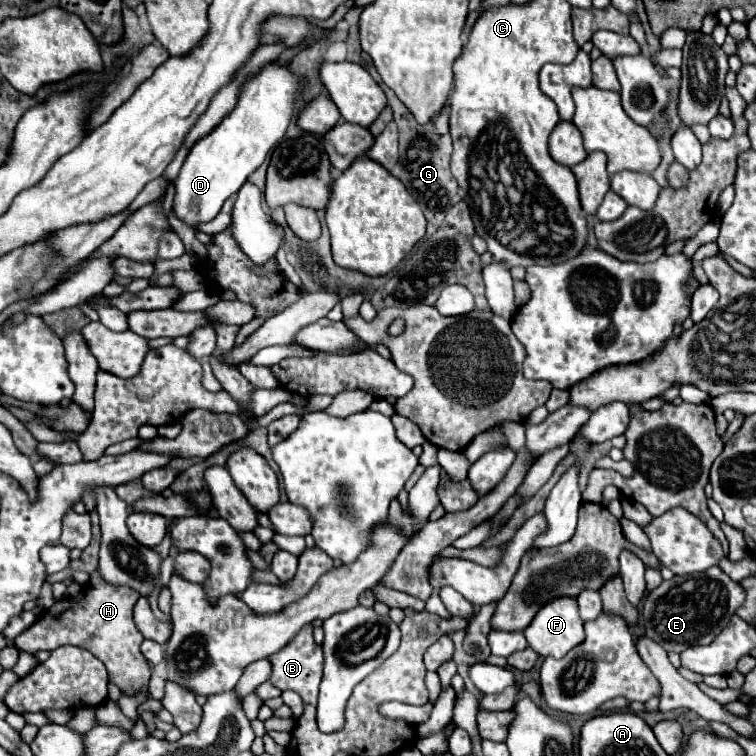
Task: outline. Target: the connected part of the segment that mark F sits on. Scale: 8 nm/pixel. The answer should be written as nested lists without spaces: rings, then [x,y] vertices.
[[[559,596],[541,606],[527,630],[523,632],[527,644],[537,654],[561,658],[565,652],[583,642],[583,620],[577,610],[577,600]]]

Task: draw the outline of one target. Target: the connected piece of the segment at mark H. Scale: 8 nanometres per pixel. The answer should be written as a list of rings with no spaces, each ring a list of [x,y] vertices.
[[[97,571],[90,575],[87,590],[81,590],[75,598],[65,598],[53,604],[27,632],[15,638],[15,646],[25,652],[55,650],[65,644],[73,644],[95,654],[107,668],[111,682],[115,682],[123,694],[137,694],[149,684],[149,666],[139,650],[143,636],[133,624],[133,606],[139,600],[139,592],[133,588],[107,584]]]

